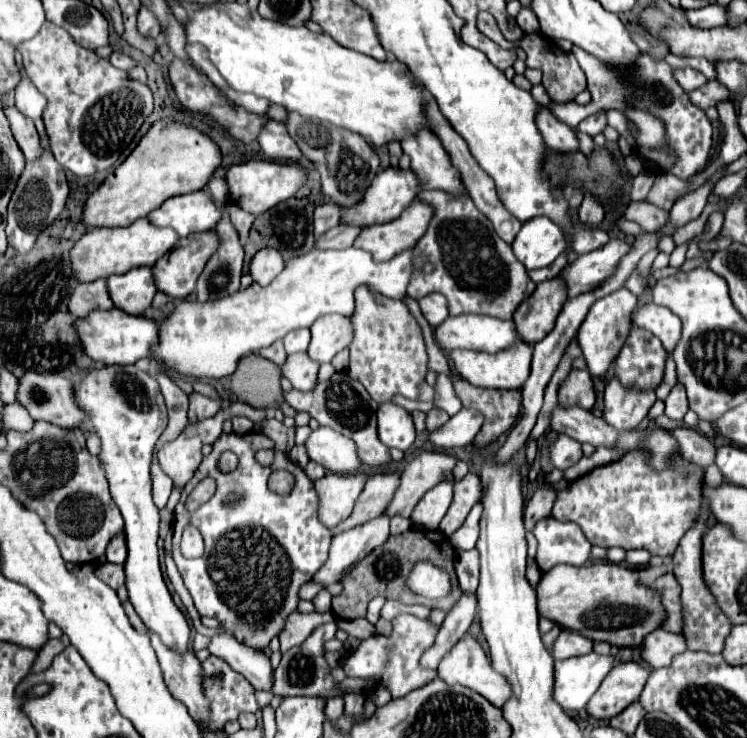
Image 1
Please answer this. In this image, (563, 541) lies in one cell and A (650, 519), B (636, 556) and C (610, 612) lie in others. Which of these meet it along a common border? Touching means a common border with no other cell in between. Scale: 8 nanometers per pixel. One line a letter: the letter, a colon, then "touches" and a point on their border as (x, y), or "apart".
A: touches (576, 524)
B: apart
C: touches (567, 564)

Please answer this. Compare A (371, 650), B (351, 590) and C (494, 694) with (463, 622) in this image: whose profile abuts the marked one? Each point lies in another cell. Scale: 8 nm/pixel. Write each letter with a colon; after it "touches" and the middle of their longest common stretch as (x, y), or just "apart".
A: touches (426, 651)
B: touches (456, 602)
C: touches (451, 647)

